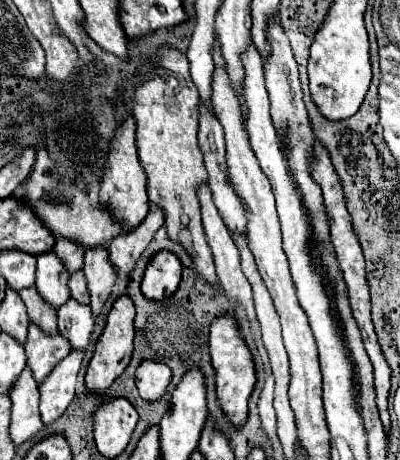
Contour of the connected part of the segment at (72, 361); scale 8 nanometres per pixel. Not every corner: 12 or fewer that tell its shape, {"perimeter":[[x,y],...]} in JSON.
{"perimeter":[[70,352],[40,384],[40,416],[56,422],[74,400],[82,352]]}

